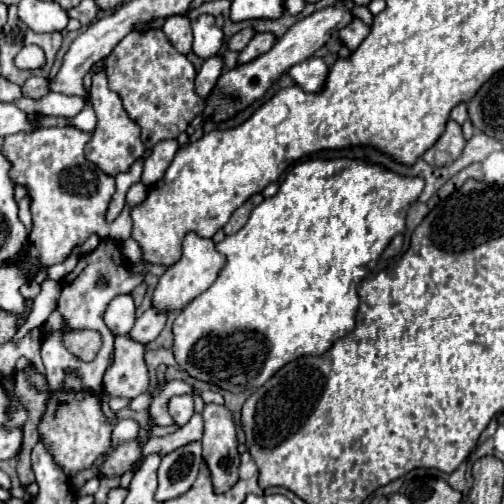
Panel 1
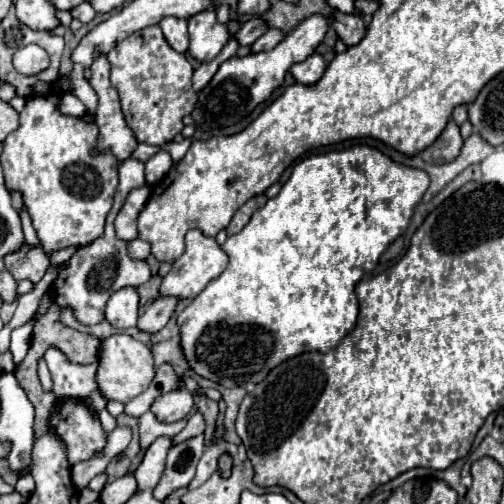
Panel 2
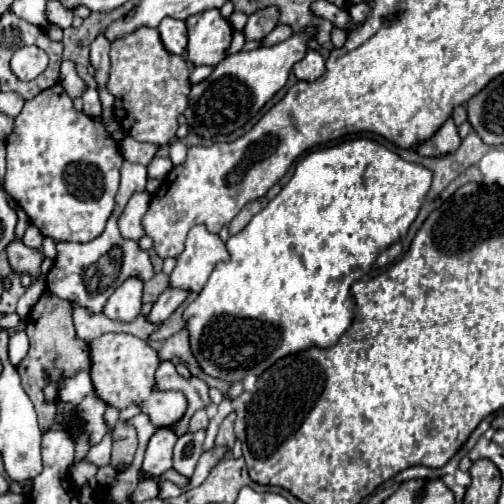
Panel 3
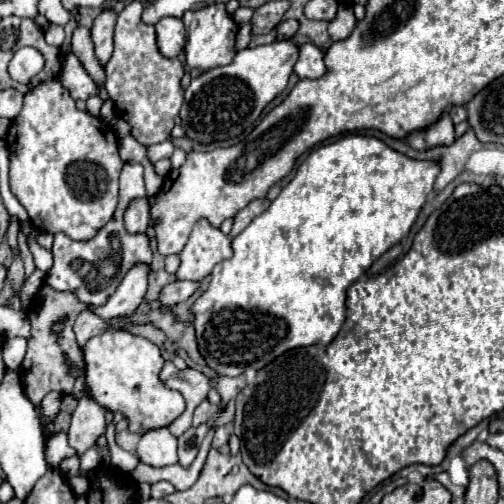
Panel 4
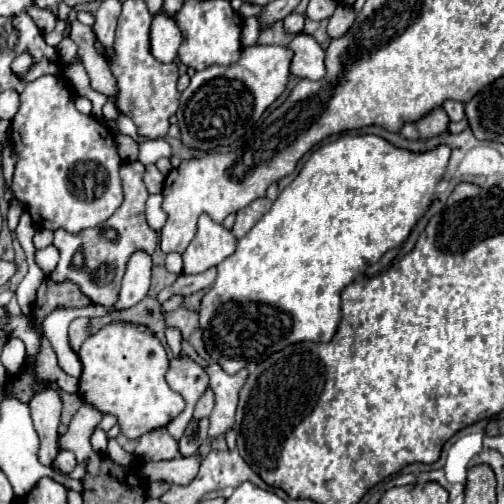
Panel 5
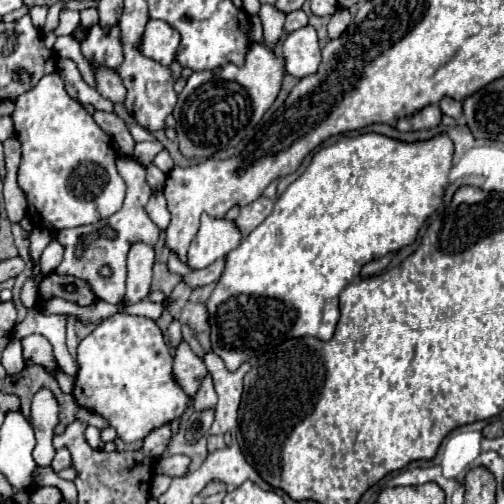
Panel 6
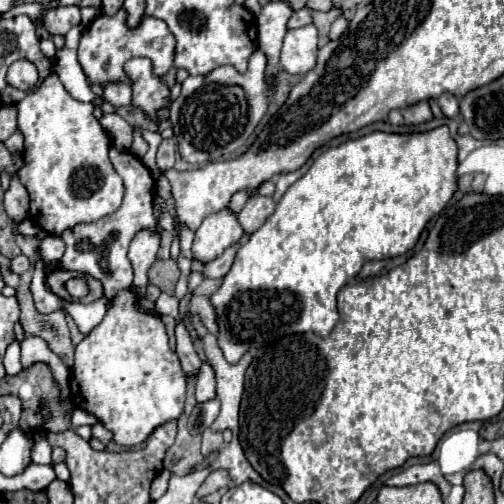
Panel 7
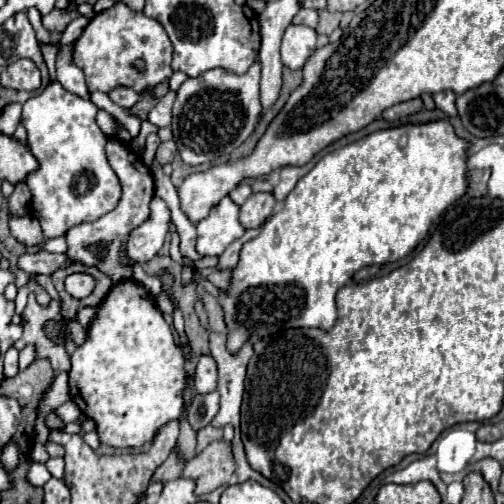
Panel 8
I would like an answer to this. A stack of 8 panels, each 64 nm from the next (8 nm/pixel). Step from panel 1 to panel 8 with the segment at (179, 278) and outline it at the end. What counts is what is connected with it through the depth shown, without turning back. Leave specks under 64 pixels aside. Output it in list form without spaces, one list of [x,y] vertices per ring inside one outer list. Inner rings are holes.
[[[224,198],[210,216],[196,226],[196,252],[200,256],[220,256],[228,244],[244,234],[244,226],[238,222],[238,212],[240,208],[230,198]]]

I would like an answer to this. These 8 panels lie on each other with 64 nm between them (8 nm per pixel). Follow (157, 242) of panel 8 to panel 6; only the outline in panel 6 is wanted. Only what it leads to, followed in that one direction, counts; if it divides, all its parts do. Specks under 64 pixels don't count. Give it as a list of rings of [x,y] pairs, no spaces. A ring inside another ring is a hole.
[[[134,244],[128,252],[128,276],[124,304],[136,304],[144,300],[150,292],[154,264],[154,248],[148,244]]]

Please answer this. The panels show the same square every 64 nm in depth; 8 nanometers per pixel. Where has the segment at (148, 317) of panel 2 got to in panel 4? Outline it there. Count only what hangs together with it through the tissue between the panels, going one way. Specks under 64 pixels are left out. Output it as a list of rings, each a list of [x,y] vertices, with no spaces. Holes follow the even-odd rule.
[[[184,280],[184,282],[172,282],[172,284],[168,284],[162,292],[160,292],[160,306],[162,308],[174,308],[176,304],[180,304],[180,302],[184,302],[184,300],[188,300],[194,292],[196,292],[196,288],[200,288],[202,284],[200,282],[188,282],[188,280]]]

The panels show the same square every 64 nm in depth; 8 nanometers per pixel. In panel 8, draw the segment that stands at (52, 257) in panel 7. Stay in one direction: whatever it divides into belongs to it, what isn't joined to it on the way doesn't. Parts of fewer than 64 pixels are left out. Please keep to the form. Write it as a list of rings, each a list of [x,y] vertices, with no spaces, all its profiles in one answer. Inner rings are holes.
[[[62,236],[44,240],[44,250],[52,252],[52,254],[62,254],[62,252],[66,252],[66,240]]]

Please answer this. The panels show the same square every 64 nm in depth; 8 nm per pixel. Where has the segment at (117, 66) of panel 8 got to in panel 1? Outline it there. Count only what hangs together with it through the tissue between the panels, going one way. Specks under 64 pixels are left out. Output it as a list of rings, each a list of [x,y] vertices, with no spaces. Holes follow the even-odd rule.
[[[170,16],[164,24],[164,34],[168,36],[170,44],[180,52],[188,54],[192,50],[192,28],[188,16]]]

